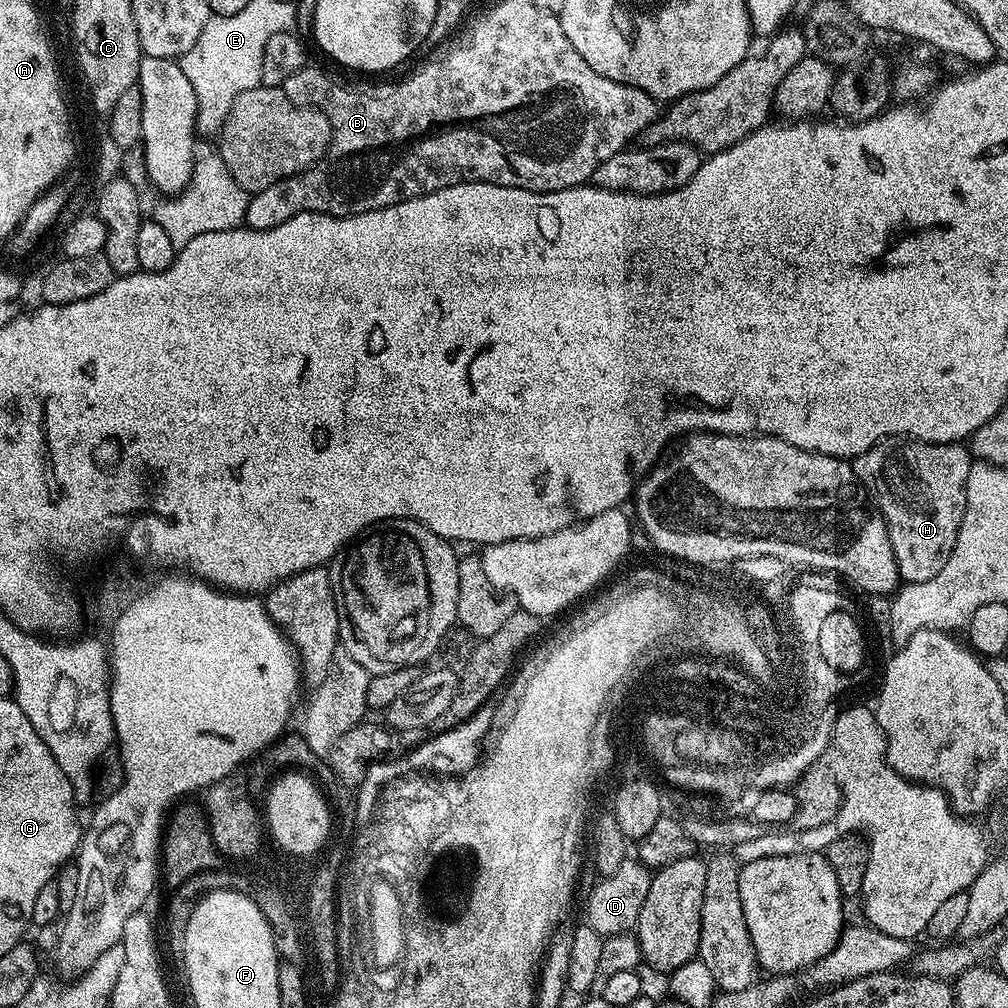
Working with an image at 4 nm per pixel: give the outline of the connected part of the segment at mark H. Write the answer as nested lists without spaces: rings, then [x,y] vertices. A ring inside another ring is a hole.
[[[885,438],[878,444],[872,444],[870,450],[866,450],[861,456],[855,457],[851,461],[852,471],[859,483],[868,487],[868,492],[872,495],[872,500],[876,503],[875,511],[884,520],[884,525],[888,527],[888,537],[890,538],[890,546],[894,550],[894,558],[896,565],[900,571],[901,581],[910,584],[925,584],[930,578],[934,578],[938,574],[938,570],[942,570],[942,566],[946,566],[946,562],[950,558],[950,554],[956,545],[958,538],[958,530],[962,522],[962,514],[964,513],[964,503],[966,502],[966,478],[968,471],[972,469],[973,457],[968,457],[968,452],[964,449],[963,443],[954,444],[929,444],[927,440],[918,440],[915,438]]]

